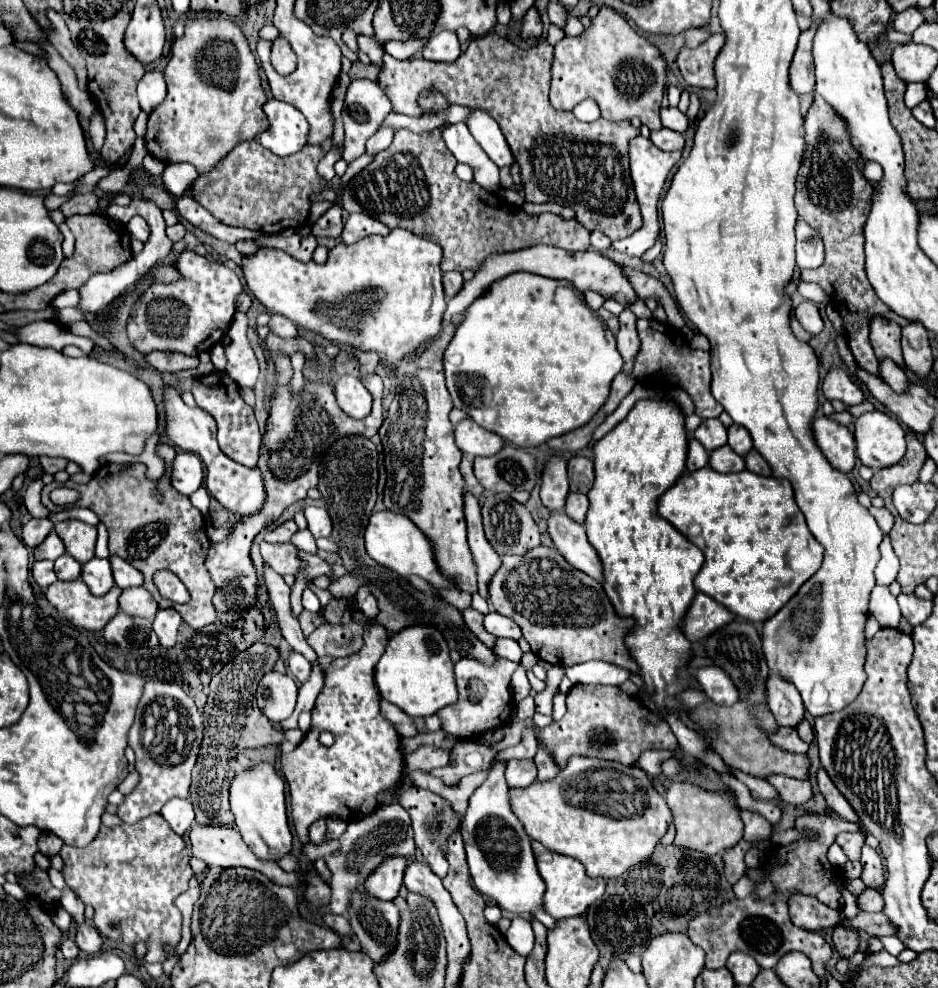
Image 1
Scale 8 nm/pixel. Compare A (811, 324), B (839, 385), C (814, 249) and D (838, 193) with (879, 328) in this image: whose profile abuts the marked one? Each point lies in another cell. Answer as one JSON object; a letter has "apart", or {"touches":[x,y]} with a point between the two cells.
{"A":"apart","B":"apart","C":"apart","D":{"touches":[868,332]}}

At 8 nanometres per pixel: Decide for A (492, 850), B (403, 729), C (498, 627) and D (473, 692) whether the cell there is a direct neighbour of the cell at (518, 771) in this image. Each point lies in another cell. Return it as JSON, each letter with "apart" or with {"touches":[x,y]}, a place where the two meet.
{"A":{"touches":[505,778]},"B":"apart","C":"apart","D":"apart"}

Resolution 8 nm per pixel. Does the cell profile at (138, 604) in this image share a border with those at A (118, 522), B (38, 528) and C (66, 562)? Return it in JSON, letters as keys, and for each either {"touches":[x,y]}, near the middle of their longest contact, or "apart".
{"A":{"touches":[150,594]},"B":"apart","C":"apart"}

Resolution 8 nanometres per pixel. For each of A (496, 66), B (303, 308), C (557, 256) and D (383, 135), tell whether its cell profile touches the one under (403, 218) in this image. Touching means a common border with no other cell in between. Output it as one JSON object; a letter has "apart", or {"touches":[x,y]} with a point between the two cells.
{"A":{"touches":[582,224]},"B":{"touches":[428,238]},"C":{"touches":[530,247]},"D":{"touches":[387,148]}}

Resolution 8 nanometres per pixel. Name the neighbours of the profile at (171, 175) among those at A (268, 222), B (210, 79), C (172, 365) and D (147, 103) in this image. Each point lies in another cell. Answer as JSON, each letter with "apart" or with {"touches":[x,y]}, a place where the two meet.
{"A":{"touches":[193,183]},"B":{"touches":[187,163]},"C":"apart","D":"apart"}

